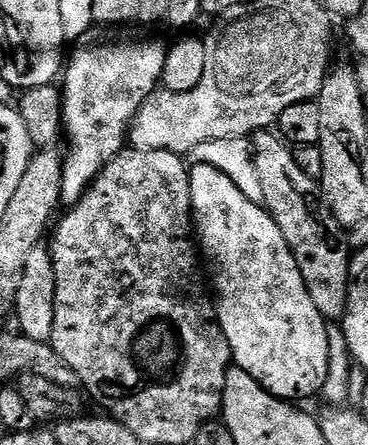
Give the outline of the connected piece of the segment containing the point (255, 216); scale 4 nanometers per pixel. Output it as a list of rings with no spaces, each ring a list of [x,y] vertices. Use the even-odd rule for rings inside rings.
[[[195,163],[189,168],[189,172],[192,223],[196,228],[196,239],[204,256],[205,266],[206,263],[210,266],[209,278],[216,292],[218,324],[230,346],[233,362],[277,399],[302,401],[298,399],[317,396],[328,377],[328,320],[320,313],[320,309],[316,309],[312,297],[308,297],[304,277],[300,277],[296,257],[292,257],[292,249],[288,249],[288,241],[284,241],[280,225],[272,221],[261,203],[248,201],[248,197],[244,197],[244,193],[240,193],[240,189],[232,185],[232,177],[220,173],[220,169]]]

